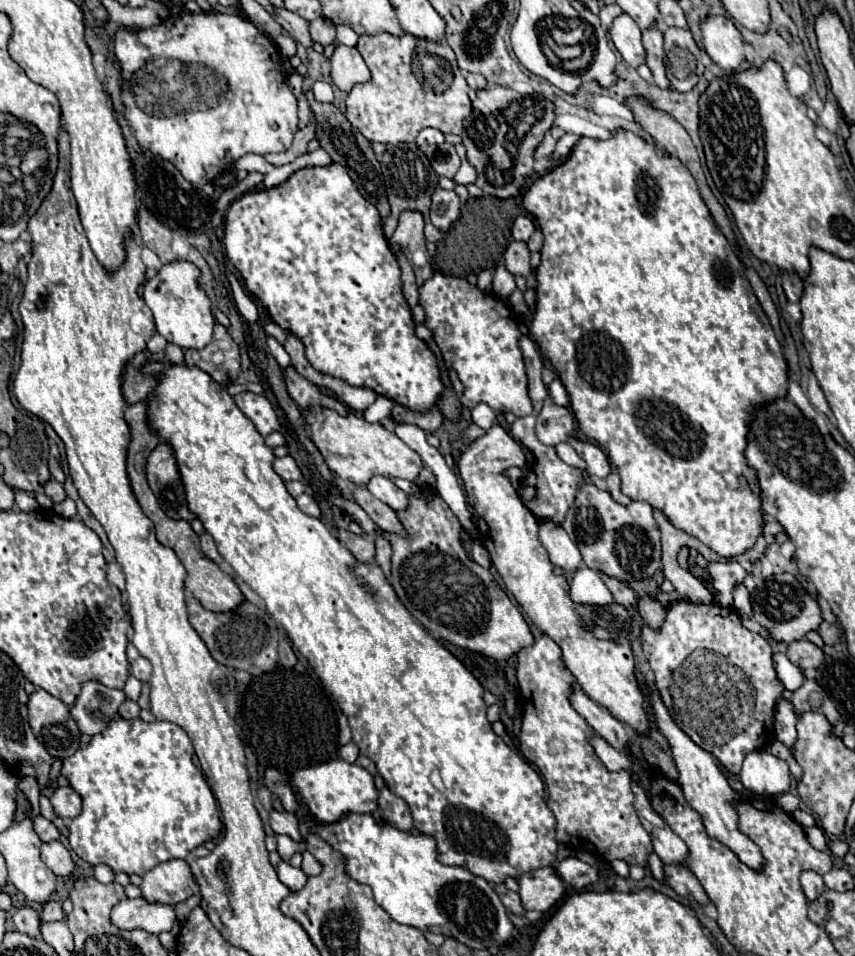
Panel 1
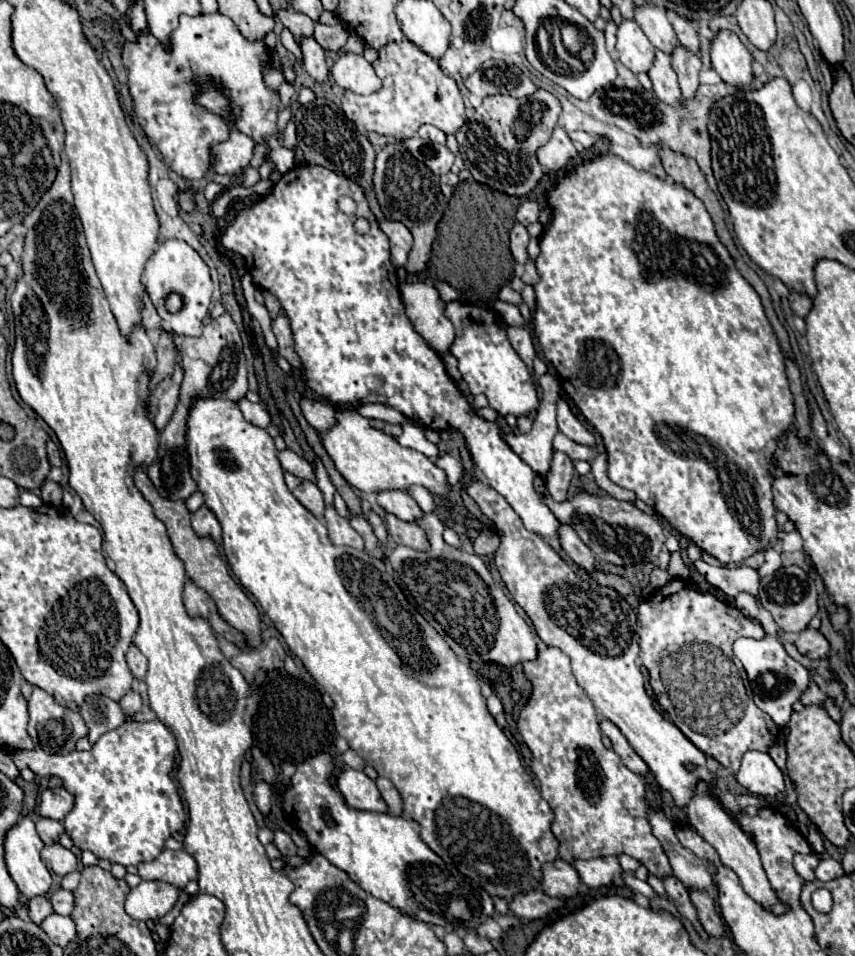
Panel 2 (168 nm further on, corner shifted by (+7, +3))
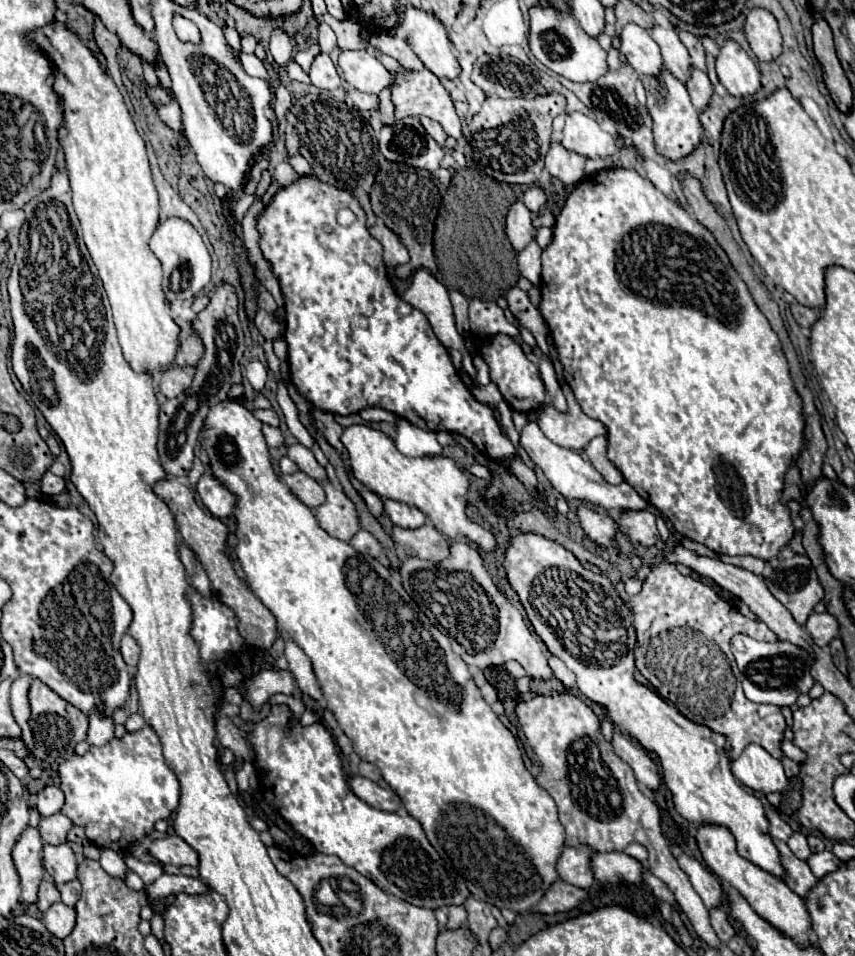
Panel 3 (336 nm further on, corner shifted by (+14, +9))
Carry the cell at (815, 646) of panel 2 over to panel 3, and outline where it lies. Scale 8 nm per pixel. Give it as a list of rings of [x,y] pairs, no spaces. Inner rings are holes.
[[[813,612],[805,624],[805,628],[811,632],[811,638],[817,646],[825,648],[829,646],[829,642],[839,634],[839,622],[833,614],[829,612],[823,612],[823,614],[817,614]]]

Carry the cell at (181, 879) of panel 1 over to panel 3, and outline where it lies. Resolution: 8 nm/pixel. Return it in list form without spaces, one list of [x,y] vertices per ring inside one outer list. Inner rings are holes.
[[[177,834],[155,840],[151,844],[151,854],[161,864],[173,864],[173,866],[185,866],[185,864],[197,866],[199,864],[197,852],[185,840],[181,840],[181,836],[177,836]]]

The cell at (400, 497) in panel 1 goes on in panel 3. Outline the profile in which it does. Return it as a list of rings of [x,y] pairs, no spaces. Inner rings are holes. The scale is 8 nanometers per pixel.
[[[385,500],[385,512],[389,514],[389,518],[395,526],[405,528],[405,530],[421,528],[427,522],[427,516],[421,510],[401,504],[401,502],[395,502],[395,500]]]

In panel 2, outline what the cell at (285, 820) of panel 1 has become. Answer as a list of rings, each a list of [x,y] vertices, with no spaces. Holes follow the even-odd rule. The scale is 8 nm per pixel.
[[[258,782],[254,788],[254,802],[258,806],[258,810],[266,816],[270,814],[271,809],[271,786],[268,786],[266,782]]]

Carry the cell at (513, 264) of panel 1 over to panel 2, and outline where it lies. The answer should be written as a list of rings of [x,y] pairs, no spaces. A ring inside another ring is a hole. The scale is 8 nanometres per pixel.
[[[514,224],[512,232],[510,232],[510,252],[516,260],[516,264],[526,264],[526,260],[528,260],[528,254],[526,254],[528,240],[530,240],[530,236],[528,236],[526,228],[520,226],[520,224]]]

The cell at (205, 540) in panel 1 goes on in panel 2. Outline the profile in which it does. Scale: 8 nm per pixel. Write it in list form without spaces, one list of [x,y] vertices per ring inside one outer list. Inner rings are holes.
[[[202,506],[202,508],[192,516],[192,528],[194,528],[194,532],[196,532],[198,536],[214,540],[216,546],[222,544],[220,524],[216,522],[216,516],[214,516],[206,506]]]

